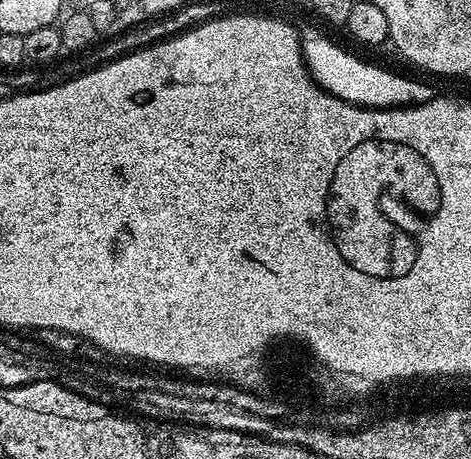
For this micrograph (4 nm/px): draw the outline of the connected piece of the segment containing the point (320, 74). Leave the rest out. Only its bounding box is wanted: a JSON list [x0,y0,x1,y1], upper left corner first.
[299,29,433,109]

